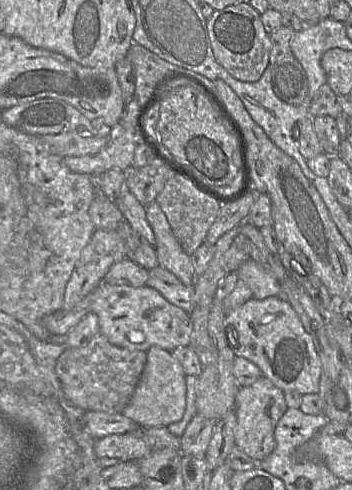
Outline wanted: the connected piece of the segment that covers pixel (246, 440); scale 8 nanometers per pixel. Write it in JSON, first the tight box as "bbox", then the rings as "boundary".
{"bbox":[234,376,287,462],"boundary":[[[262,376],[254,383],[240,387],[235,399],[237,425],[234,431],[235,445],[255,462],[259,462],[272,453],[275,446],[275,427],[287,409],[284,392],[267,377]]]}

